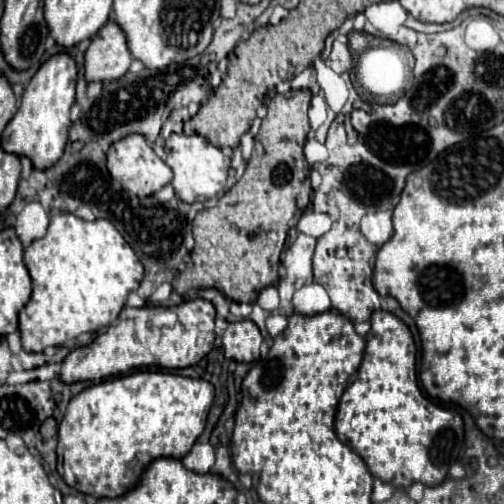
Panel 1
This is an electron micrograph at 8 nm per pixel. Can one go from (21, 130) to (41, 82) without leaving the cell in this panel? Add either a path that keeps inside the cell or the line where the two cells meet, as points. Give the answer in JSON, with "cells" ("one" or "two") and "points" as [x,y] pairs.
{"cells":"one","points":[[26,114]]}

